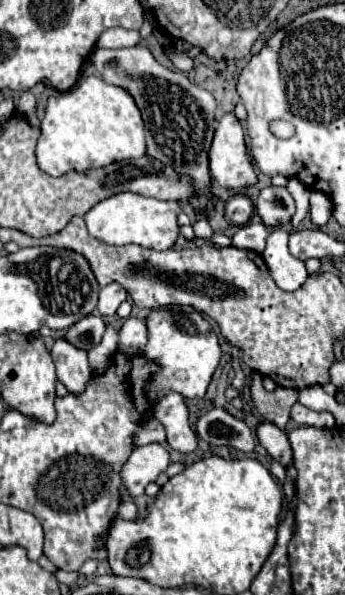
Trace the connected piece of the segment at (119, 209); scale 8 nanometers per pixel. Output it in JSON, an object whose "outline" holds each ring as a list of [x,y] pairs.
{"outline":[[[117,193],[109,199],[97,203],[91,211],[85,213],[85,223],[89,235],[107,243],[107,245],[141,245],[155,251],[171,249],[179,237],[177,215],[181,213],[181,205],[175,201],[159,201],[151,197],[143,197],[137,193]]]}

